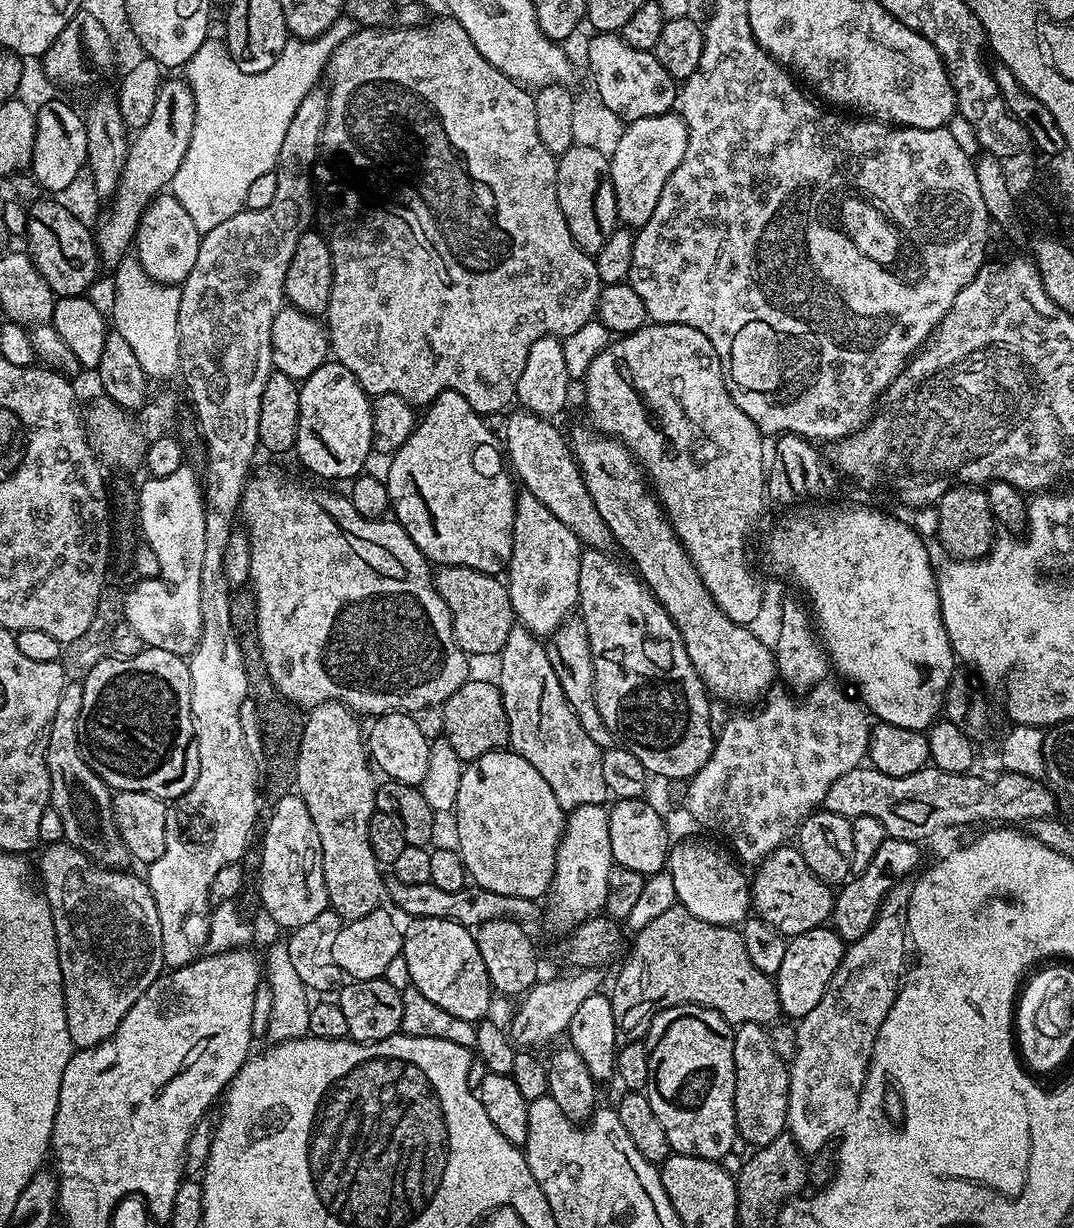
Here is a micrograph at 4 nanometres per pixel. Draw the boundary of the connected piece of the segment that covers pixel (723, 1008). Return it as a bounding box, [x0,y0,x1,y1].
[610,906,782,1041]

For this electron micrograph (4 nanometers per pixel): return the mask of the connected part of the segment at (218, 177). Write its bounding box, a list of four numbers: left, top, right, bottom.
[170,14,357,234]

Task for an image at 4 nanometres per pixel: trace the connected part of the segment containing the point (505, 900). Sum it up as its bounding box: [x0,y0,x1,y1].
[386,878,542,929]

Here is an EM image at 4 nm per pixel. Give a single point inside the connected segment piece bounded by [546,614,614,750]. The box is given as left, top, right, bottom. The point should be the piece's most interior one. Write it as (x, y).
(569, 651)

